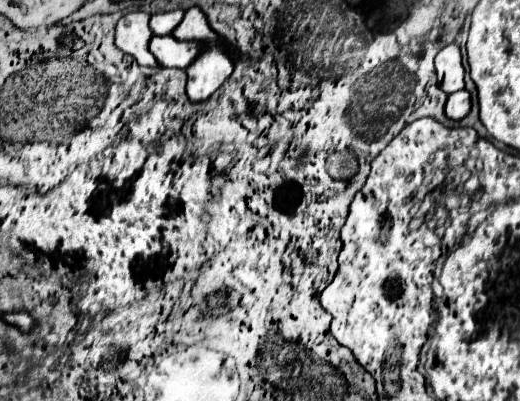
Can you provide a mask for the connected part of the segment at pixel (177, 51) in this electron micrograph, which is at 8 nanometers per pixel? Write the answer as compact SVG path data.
M172 35L152 37L148 45L150 53L162 67L186 69L200 51L200 45L194 41L176 41Z

